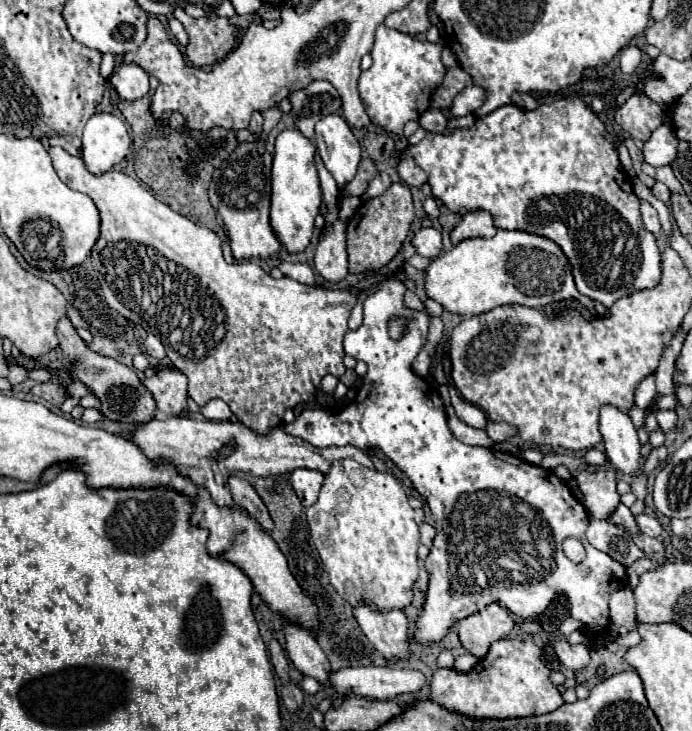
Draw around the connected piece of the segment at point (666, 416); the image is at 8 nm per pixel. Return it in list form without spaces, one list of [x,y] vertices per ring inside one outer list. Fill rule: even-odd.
[[[658,411],[658,415],[656,415],[656,419],[658,419],[658,425],[660,425],[660,429],[666,433],[666,431],[670,431],[674,425],[676,425],[676,411]]]

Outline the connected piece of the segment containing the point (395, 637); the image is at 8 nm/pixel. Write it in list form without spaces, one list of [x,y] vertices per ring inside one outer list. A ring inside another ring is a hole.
[[[360,603],[354,607],[354,617],[364,635],[388,663],[408,659],[408,619],[404,611],[396,609],[390,613],[380,613],[374,605]]]

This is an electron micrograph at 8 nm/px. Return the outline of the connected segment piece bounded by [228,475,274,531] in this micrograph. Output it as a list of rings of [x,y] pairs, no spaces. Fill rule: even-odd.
[[[232,475],[228,479],[228,489],[230,489],[230,495],[232,495],[232,499],[238,507],[246,509],[250,513],[250,517],[254,517],[264,527],[264,531],[272,531],[274,523],[268,515],[268,509],[262,503],[262,499],[258,497],[258,493],[254,491],[254,487],[246,479],[240,479],[240,477]]]

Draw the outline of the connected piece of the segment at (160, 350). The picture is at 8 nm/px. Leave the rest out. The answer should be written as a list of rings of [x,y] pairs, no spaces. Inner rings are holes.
[[[148,335],[146,339],[144,339],[144,351],[150,355],[150,357],[154,357],[154,359],[158,359],[158,361],[162,361],[164,357],[166,357],[166,351],[164,351],[164,345],[154,337],[154,335]]]

